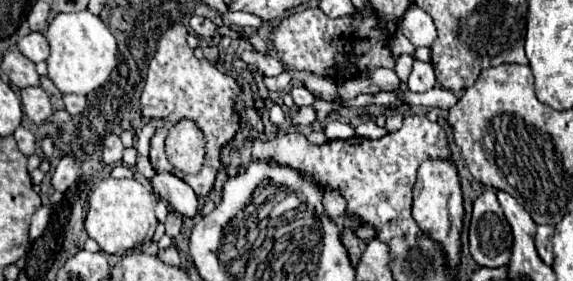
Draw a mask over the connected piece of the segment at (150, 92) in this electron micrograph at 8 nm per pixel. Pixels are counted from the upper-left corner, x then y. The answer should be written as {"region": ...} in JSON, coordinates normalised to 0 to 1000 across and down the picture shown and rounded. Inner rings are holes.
{"region":[[[304,82],[283,125],[283,139],[276,153],[276,174],[258,238],[255,302],[251,302],[248,352],[244,352],[248,402],[255,416],[283,416],[286,423],[286,452],[262,502],[262,573],[269,587],[269,601],[311,623],[339,673],[339,687],[349,708],[360,701],[373,658],[377,609],[384,594],[384,537],[387,537],[391,509],[401,502],[415,466],[415,409],[408,395],[408,352],[412,352],[415,324],[419,324],[419,310],[405,274],[380,253],[373,231],[366,231],[366,217],[346,210],[339,196],[339,181],[328,167],[328,103],[318,82]],[[321,416],[328,416],[332,431],[342,431],[342,445],[349,445],[349,466],[356,473],[356,502],[360,502],[356,601],[349,601],[349,616],[342,616],[342,623],[314,616],[314,601],[300,601],[300,580],[293,573],[293,552],[286,530],[293,459],[300,445],[307,445],[307,431],[318,431]]]}

